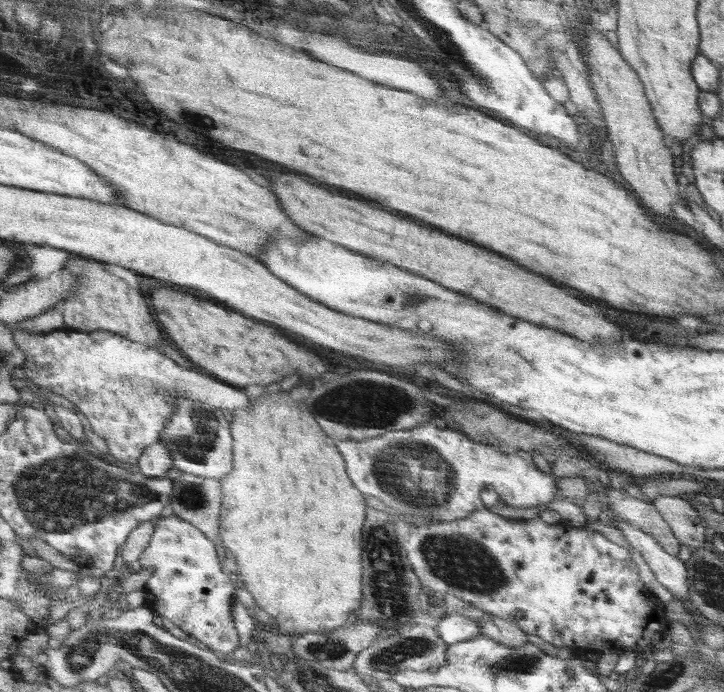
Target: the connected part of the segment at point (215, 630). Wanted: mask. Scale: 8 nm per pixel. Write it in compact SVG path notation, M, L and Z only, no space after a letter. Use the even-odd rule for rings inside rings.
M167 513L155 522L156 533L151 545L145 550L139 562L143 568L152 570L152 578L145 589L148 593L148 606L164 617L164 624L168 625L179 634L188 634L200 640L202 646L215 650L222 657L228 657L232 650L240 646L238 634L232 622L232 594L234 584L230 574L226 576L220 568L220 560L216 556L214 542L206 537L191 521L182 520L176 515Z

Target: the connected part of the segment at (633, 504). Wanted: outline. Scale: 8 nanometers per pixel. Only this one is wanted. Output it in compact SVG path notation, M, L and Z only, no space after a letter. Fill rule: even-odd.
M610 488L605 494L609 511L616 512L626 520L655 538L663 549L678 557L681 542L674 537L662 515L652 503L628 496L625 490Z

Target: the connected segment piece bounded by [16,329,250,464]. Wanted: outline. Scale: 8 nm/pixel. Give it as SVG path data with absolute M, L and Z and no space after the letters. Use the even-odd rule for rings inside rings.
M20 331L16 339L27 353L24 369L28 381L75 403L89 419L95 434L106 440L110 453L128 464L139 464L146 449L156 444L175 414L176 404L168 394L204 401L224 410L247 410L250 406L248 396L240 389L181 367L158 350L115 332Z

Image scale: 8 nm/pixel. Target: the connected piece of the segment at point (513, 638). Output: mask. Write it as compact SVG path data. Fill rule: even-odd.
M485 616L476 622L481 626L481 634L492 637L500 644L522 646L528 641L525 632L511 618Z

